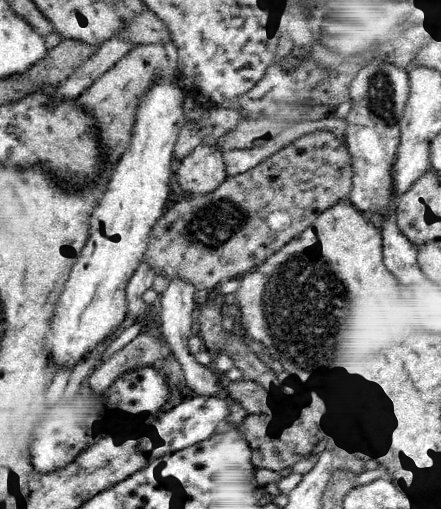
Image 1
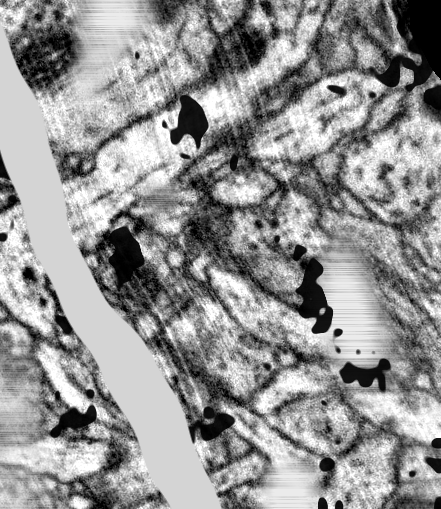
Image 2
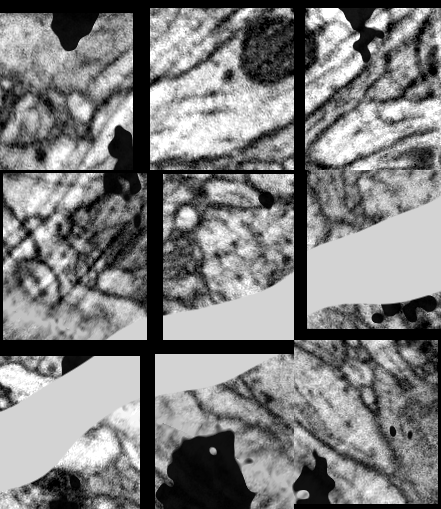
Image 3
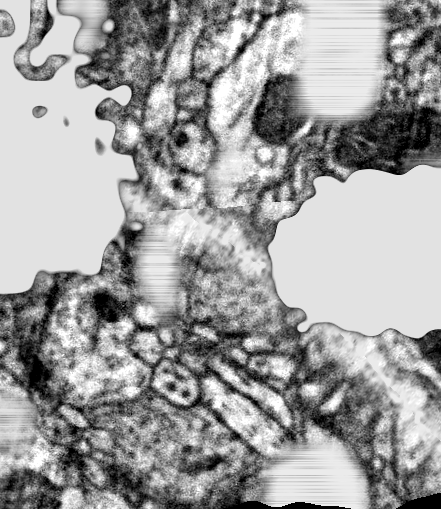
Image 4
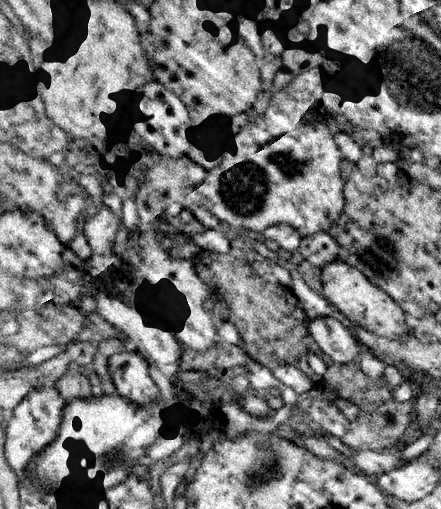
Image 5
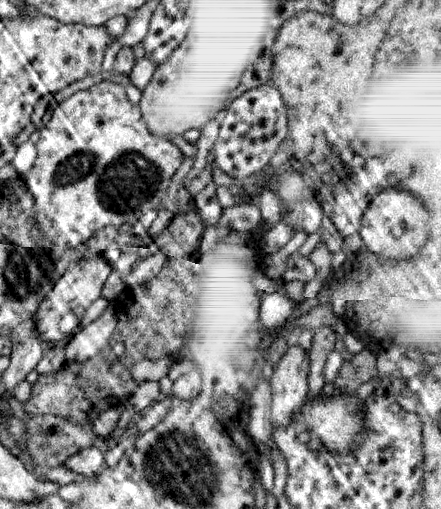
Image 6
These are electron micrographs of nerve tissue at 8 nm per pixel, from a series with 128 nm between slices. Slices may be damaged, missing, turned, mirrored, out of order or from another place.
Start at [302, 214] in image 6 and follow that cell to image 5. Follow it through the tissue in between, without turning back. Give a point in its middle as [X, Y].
[99, 231]

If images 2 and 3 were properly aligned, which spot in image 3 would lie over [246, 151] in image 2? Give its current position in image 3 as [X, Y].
[270, 156]

